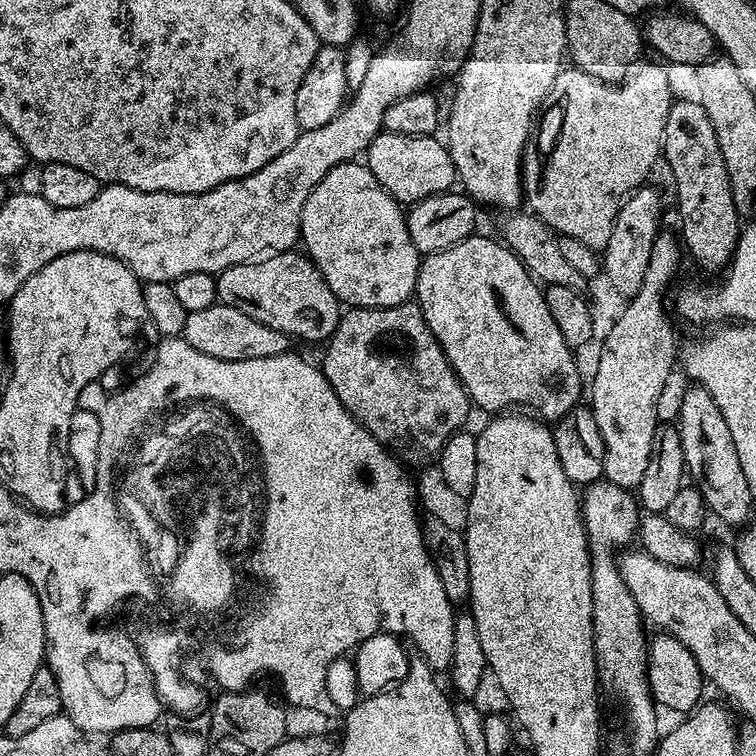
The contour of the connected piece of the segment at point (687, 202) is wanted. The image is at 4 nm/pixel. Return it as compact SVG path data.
M673 99L670 114L666 118L664 131L663 163L668 163L672 171L672 180L676 183L676 208L680 211L680 232L683 247L692 255L692 260L704 272L720 272L732 263L732 255L736 253L736 244L742 231L742 217L734 206L734 194L730 190L730 174L726 174L726 162L722 158L722 150L718 150L718 134L714 134L714 125L706 118L706 110L699 100Z

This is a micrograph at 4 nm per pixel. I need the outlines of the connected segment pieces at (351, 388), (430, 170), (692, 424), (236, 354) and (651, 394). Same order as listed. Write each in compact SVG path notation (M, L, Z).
M409 302L407 304L399 304L398 306L390 306L389 308L349 307L347 311L341 315L334 334L328 337L326 347L328 347L328 349L324 352L322 371L328 380L328 387L334 390L334 394L340 399L342 406L346 406L348 413L355 416L356 421L360 423L378 443L384 445L393 456L399 458L405 465L428 464L431 460L433 463L433 461L439 457L442 446L446 446L448 439L453 436L455 432L461 431L461 429L467 425L464 423L468 420L468 408L470 409L468 391L462 386L462 382L456 376L456 371L450 366L450 362L446 358L442 346L436 341L434 334L430 330L430 326L426 326L424 315L422 314L419 304Z
M381 130L368 147L368 169L401 205L411 206L434 194L442 194L457 183L458 177L447 147L438 141L436 136L403 136Z
M688 387L692 388L686 389L680 400L680 420L678 419L687 475L702 494L704 507L711 515L713 512L724 524L743 525L753 515L754 493L750 490L750 482L746 482L742 462L738 462L738 450L734 450L734 438L730 438L724 412L714 406L714 398L710 398L705 388Z
M219 302L214 306L206 306L206 310L194 310L188 313L182 338L201 354L223 360L270 358L289 351L290 348L290 338L286 334L270 330L270 326L254 322L250 314L242 314L242 310L234 310L234 306L226 306Z
M661 231L657 235L656 240L652 243L650 250L650 266L646 266L646 278L642 282L642 286L636 291L635 296L627 301L628 304L620 312L620 317L616 320L616 325L609 330L604 336L604 345L600 348L600 357L596 360L596 373L592 376L592 401L590 407L594 414L594 422L598 422L598 430L602 434L602 442L604 443L604 474L603 479L609 480L614 486L622 486L629 490L639 489L642 482L642 474L646 474L646 466L650 466L650 446L654 446L654 430L658 423L656 417L656 407L660 404L660 399L664 396L664 387L668 384L668 379L672 376L672 367L678 364L678 344L676 346L676 332L672 329L672 324L668 321L668 312L664 309L664 295L668 292L668 287L672 284L672 279L676 276L676 271L680 268L680 252L682 256L682 248L678 243L677 237L670 233Z

